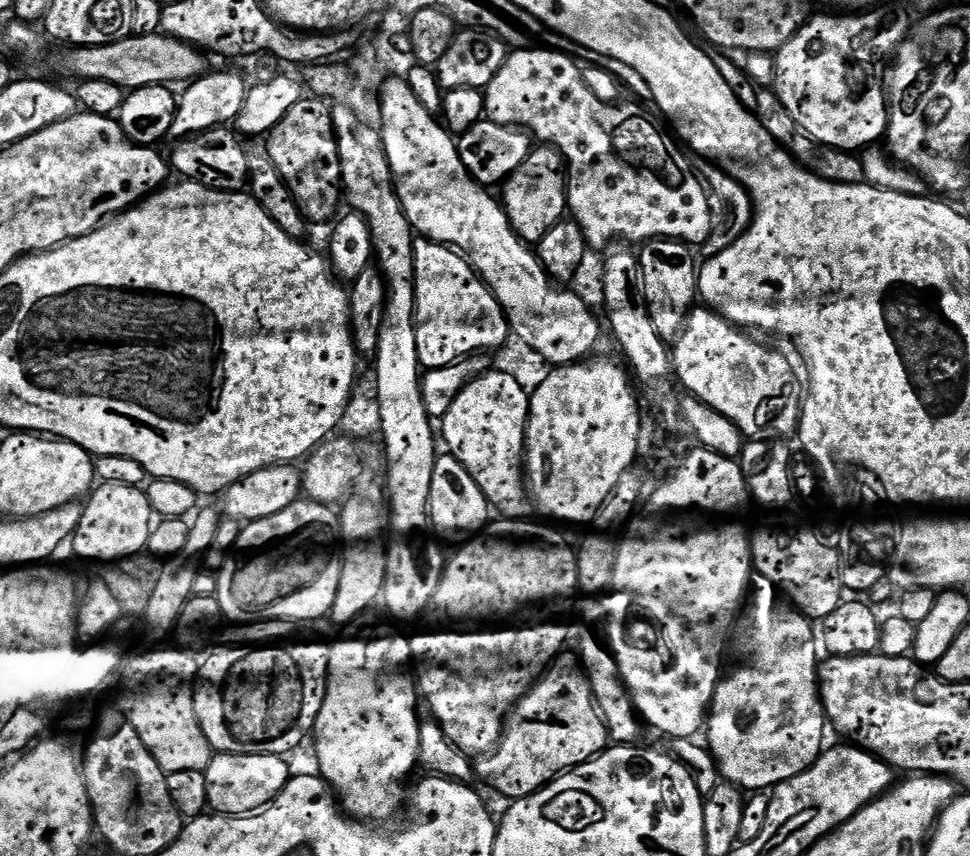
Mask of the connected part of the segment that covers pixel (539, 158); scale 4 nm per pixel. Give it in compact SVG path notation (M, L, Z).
M536 146L529 152L526 162L514 170L514 174L509 176L502 185L502 203L505 212L508 213L508 220L512 224L512 229L520 235L529 246L539 244L540 240L560 220L565 219L568 212L568 181L566 179L566 165L564 157L560 155L557 148L551 146Z

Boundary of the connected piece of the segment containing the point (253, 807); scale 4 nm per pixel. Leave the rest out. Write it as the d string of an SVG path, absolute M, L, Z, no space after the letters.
M222 752L213 755L204 772L211 811L222 816L251 816L267 808L288 785L290 779L288 762L283 756L266 754L239 756Z

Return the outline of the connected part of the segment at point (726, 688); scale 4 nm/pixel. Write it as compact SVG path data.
M757 575L753 579L751 585L750 603L746 608L746 616L748 612L748 664L744 664L741 668L736 668L732 673L725 675L721 679L720 685L716 688L716 693L712 699L712 707L710 715L706 721L706 733L708 732L708 748L712 751L712 756L716 759L716 764L720 767L720 772L727 783L733 784L735 788L747 790L749 793L756 794L761 790L771 790L777 784L786 782L794 778L798 774L802 774L807 768L819 758L821 752L826 748L824 742L824 728L826 729L826 717L824 715L824 704L820 701L820 677L818 675L818 659L816 660L816 640L818 644L818 636L812 633L813 621L804 613L790 605L783 604L781 589L775 584L771 584L767 577Z

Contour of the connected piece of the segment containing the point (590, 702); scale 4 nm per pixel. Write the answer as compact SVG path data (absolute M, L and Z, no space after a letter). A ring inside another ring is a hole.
M561 655L536 681L531 691L516 703L515 708L508 713L499 744L488 755L475 761L475 775L479 779L481 776L498 795L505 796L505 801L511 802L532 796L559 776L563 776L565 772L571 772L573 768L590 762L609 747L608 727L600 716L599 708L596 707L588 680L578 667L577 657L568 655Z

